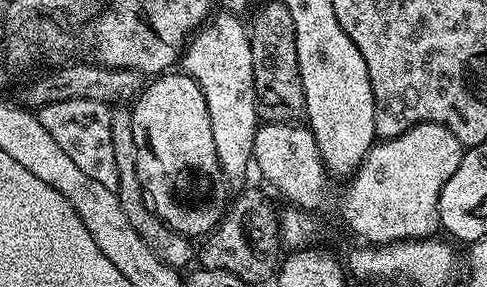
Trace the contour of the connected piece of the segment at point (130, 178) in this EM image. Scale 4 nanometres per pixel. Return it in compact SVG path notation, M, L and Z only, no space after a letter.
M130 109L111 110L111 139L113 140L113 157L117 160L117 180L119 181L119 203L129 216L129 224L137 228L139 235L151 246L152 250L168 264L179 264L182 258L191 254L192 243L183 235L171 230L170 227L155 215L147 195L143 193L143 186L137 176L137 144L133 144L133 120Z

